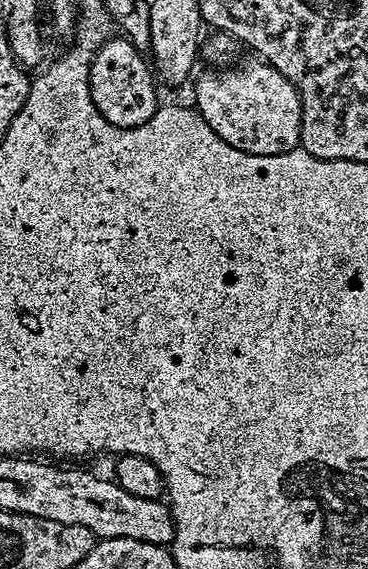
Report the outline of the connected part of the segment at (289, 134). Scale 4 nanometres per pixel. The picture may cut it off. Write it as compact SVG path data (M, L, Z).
M253 61L243 66L214 68L209 71L211 74L199 73L198 83L197 78L193 83L198 113L224 144L232 144L232 148L240 152L276 156L280 152L299 149L302 105L292 80L264 61Z

